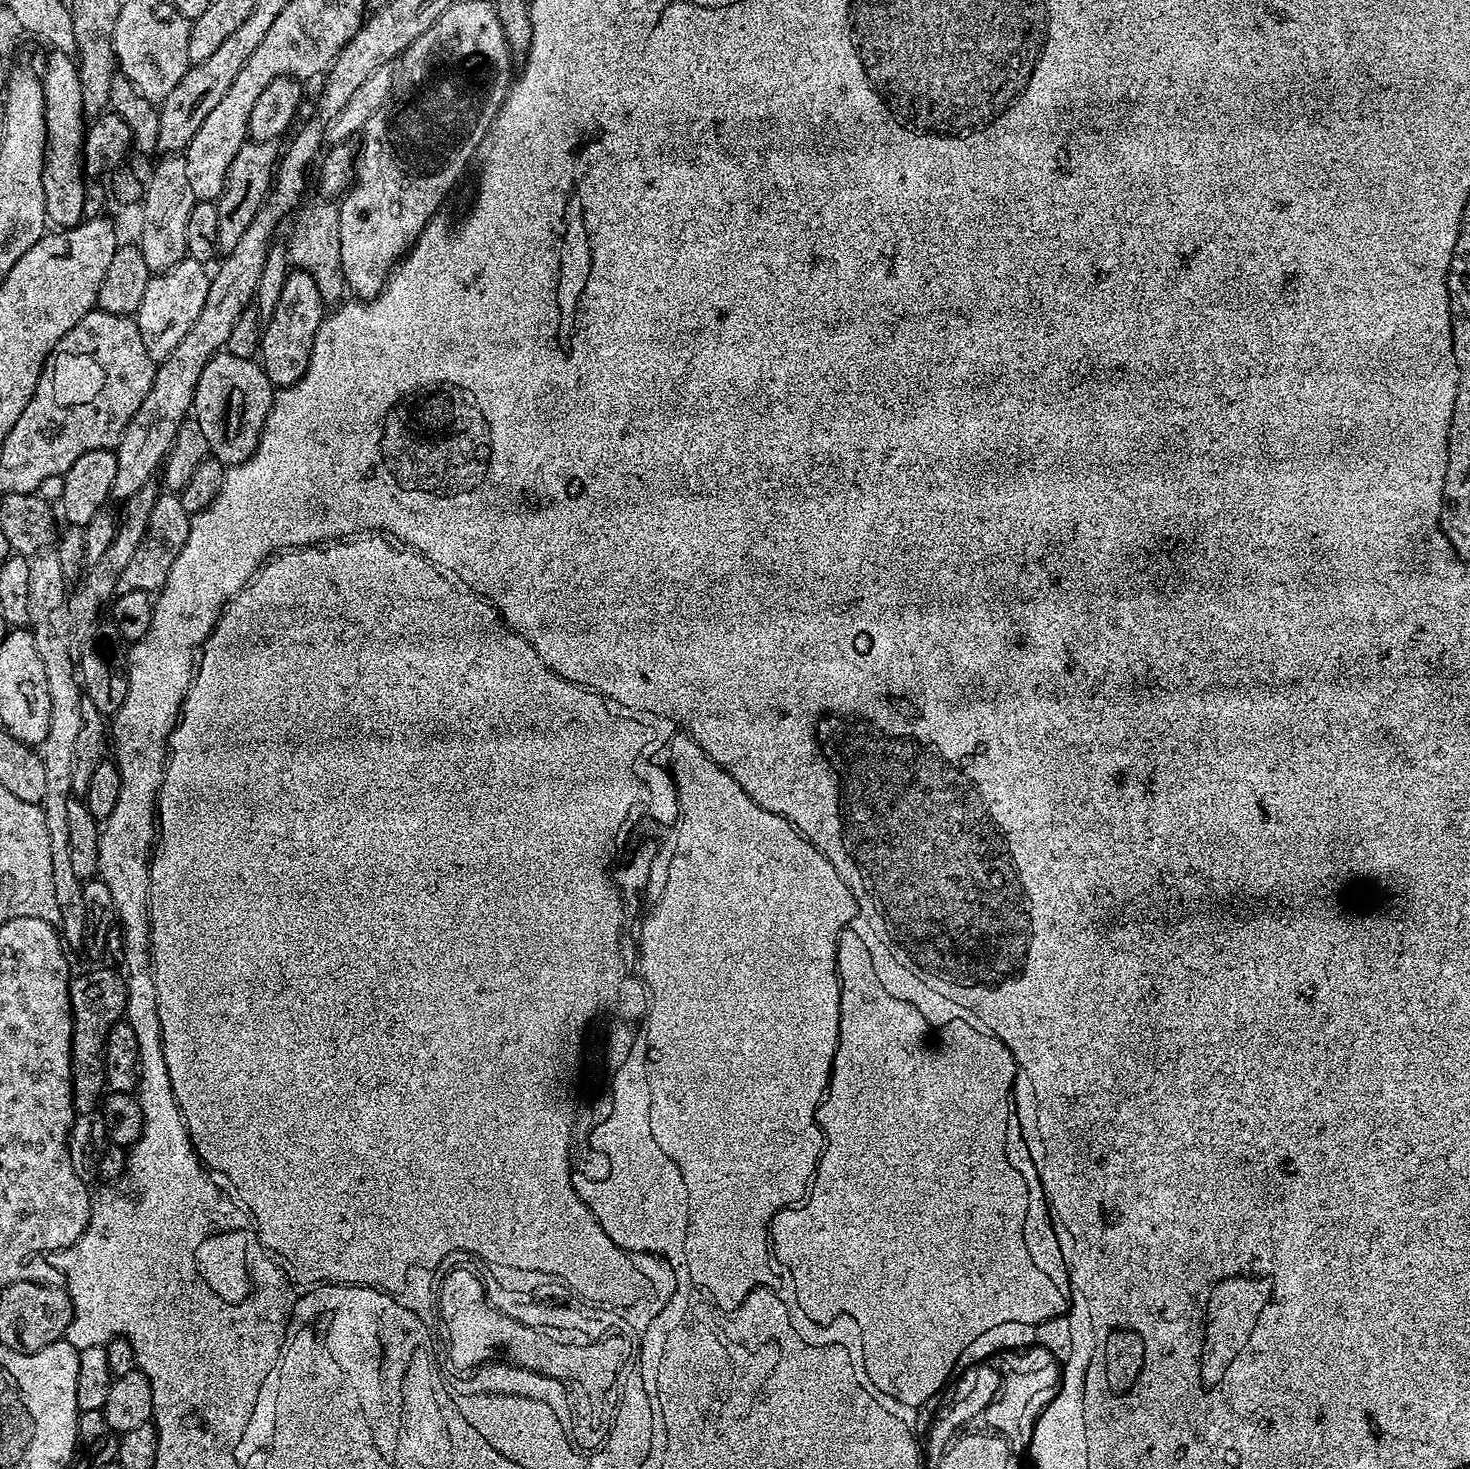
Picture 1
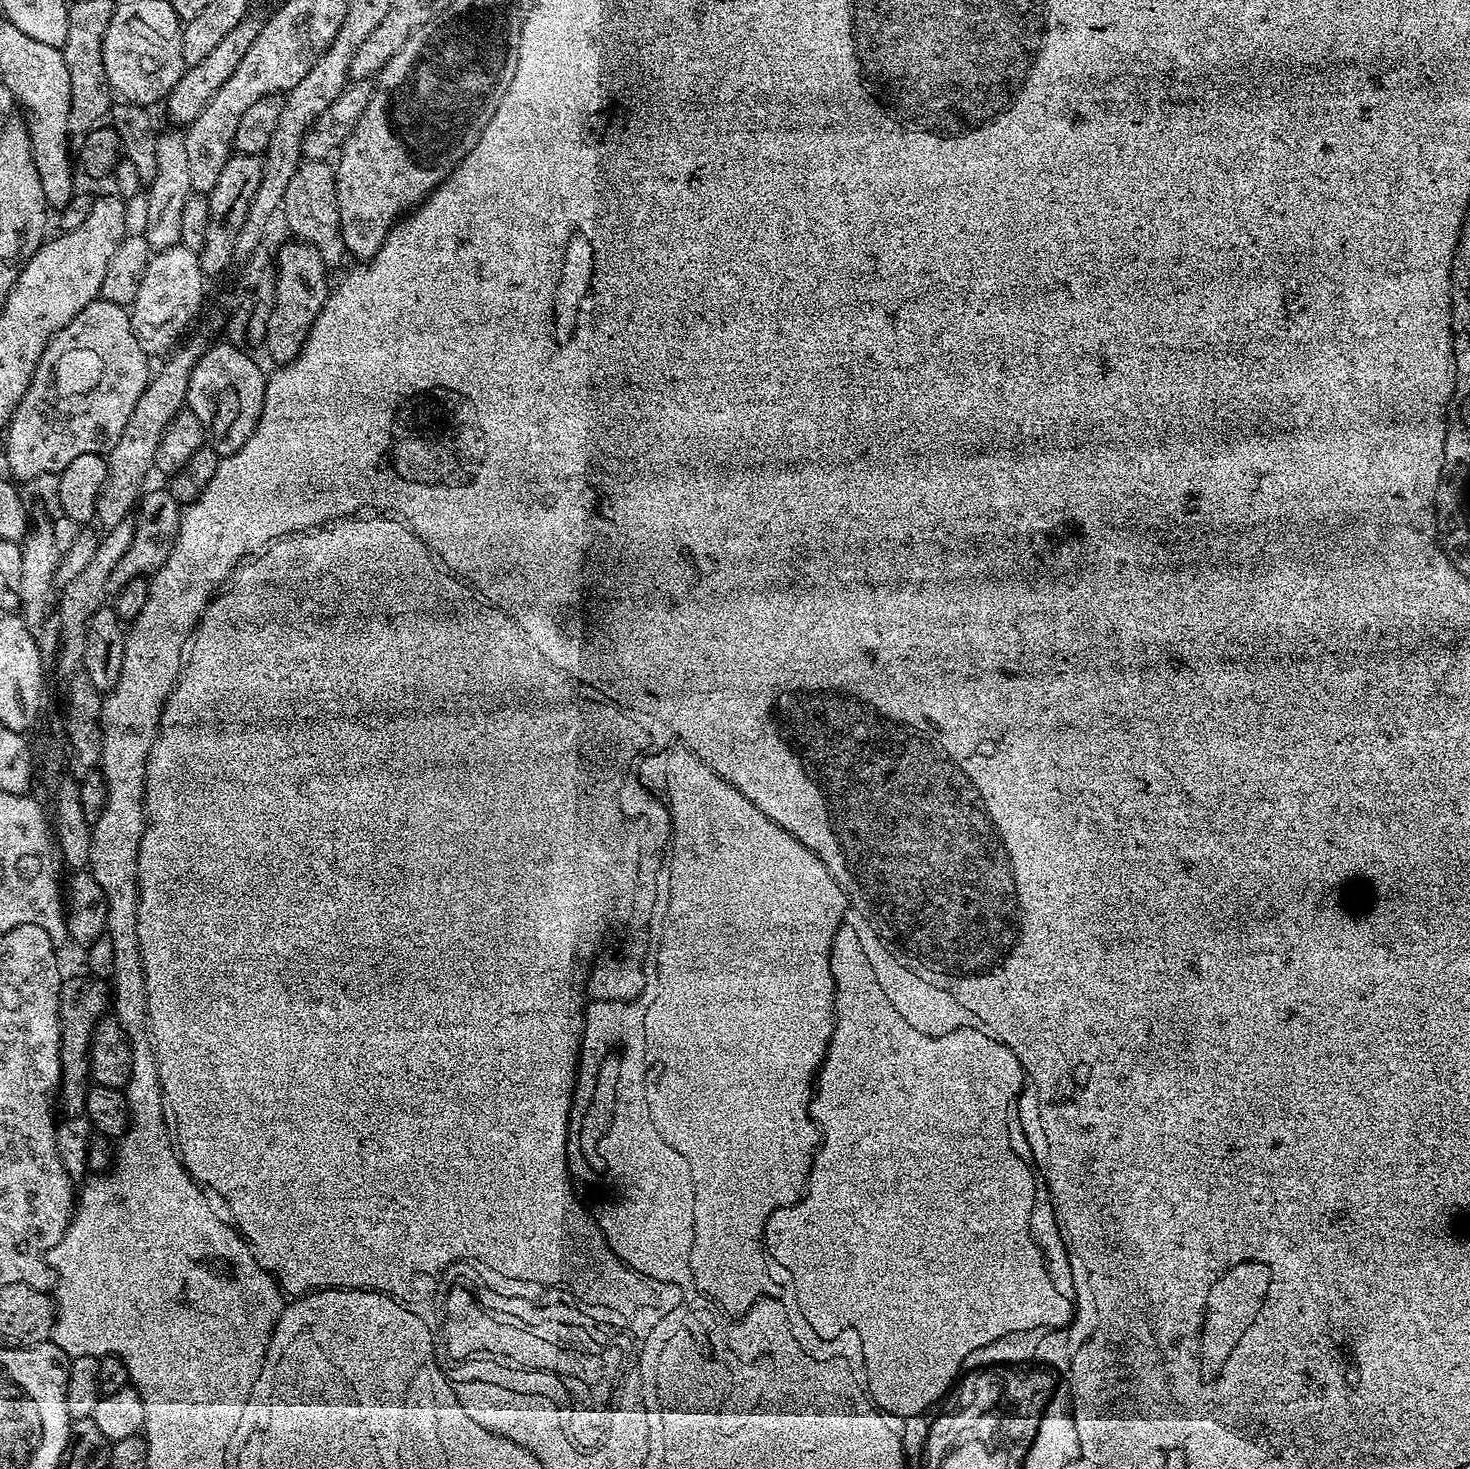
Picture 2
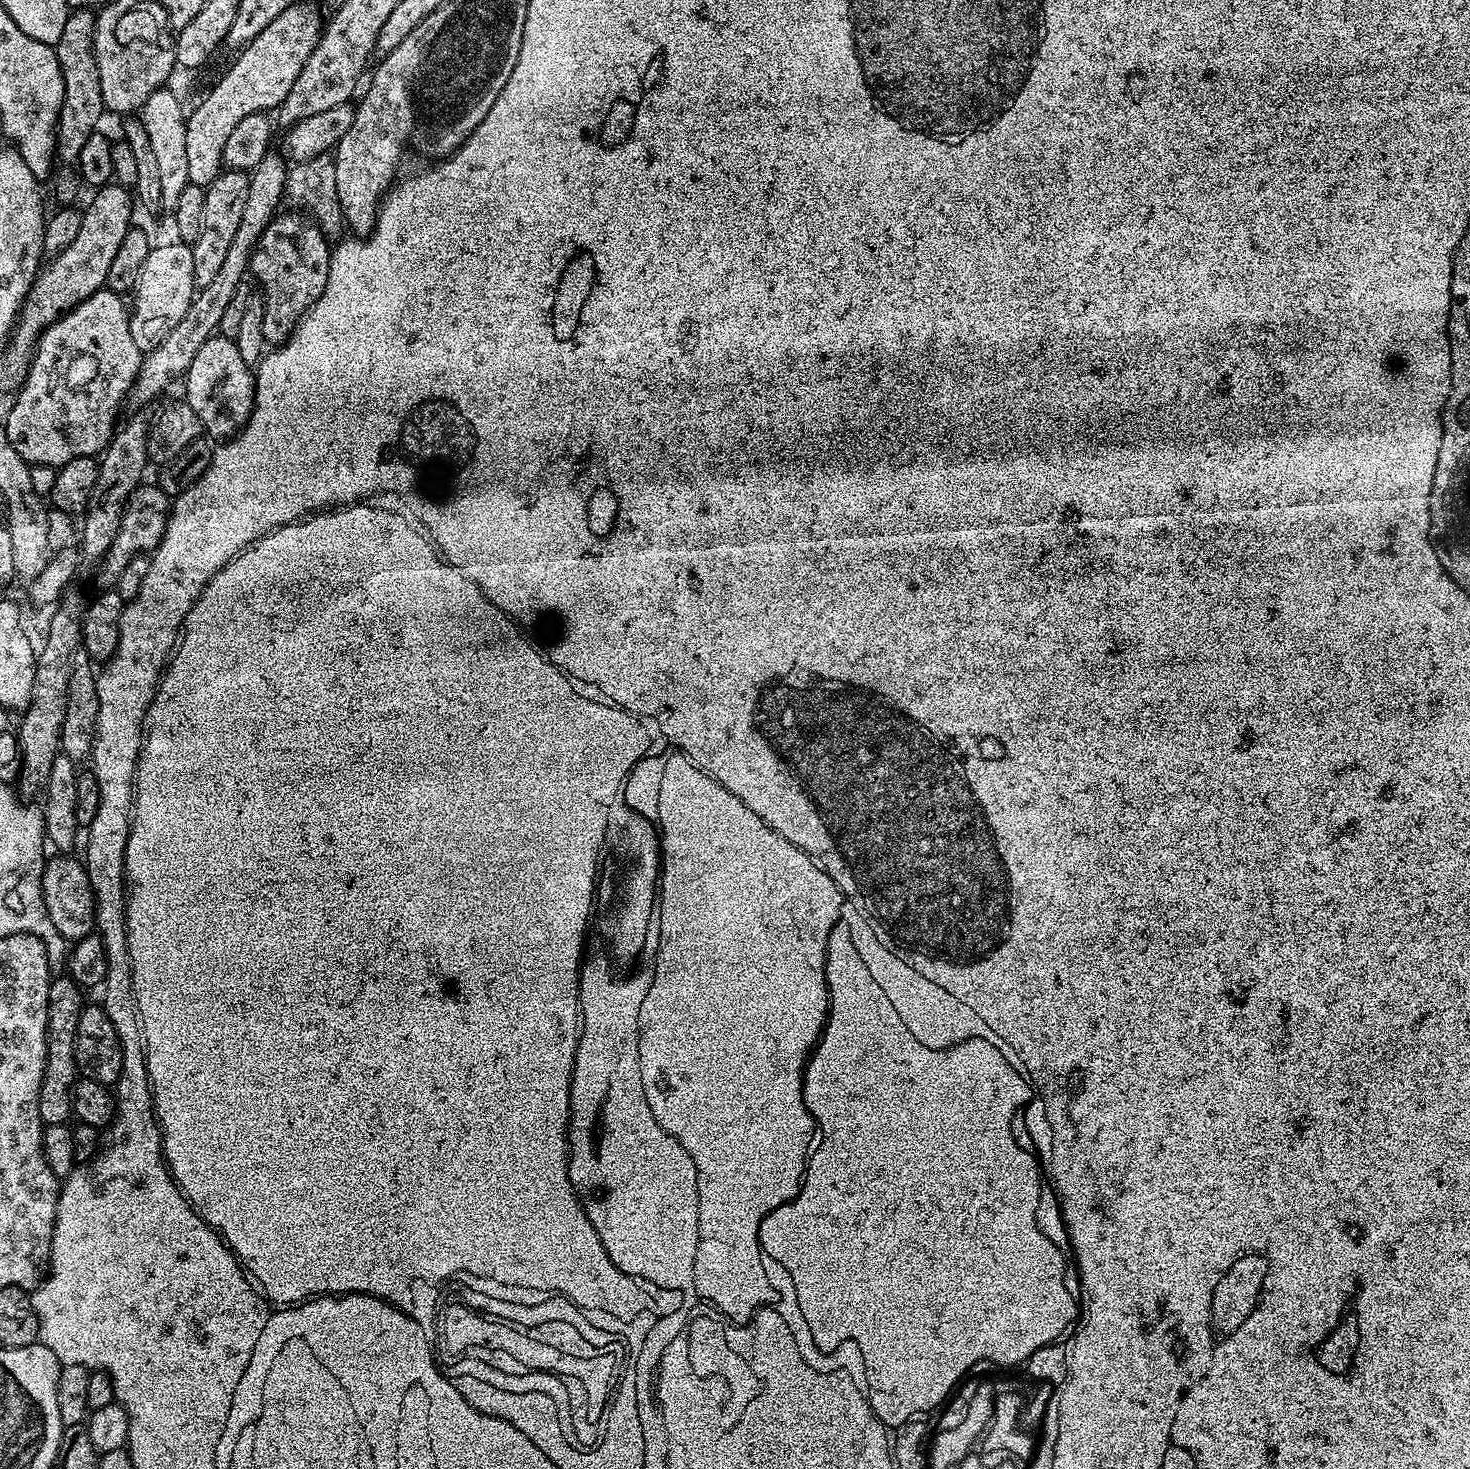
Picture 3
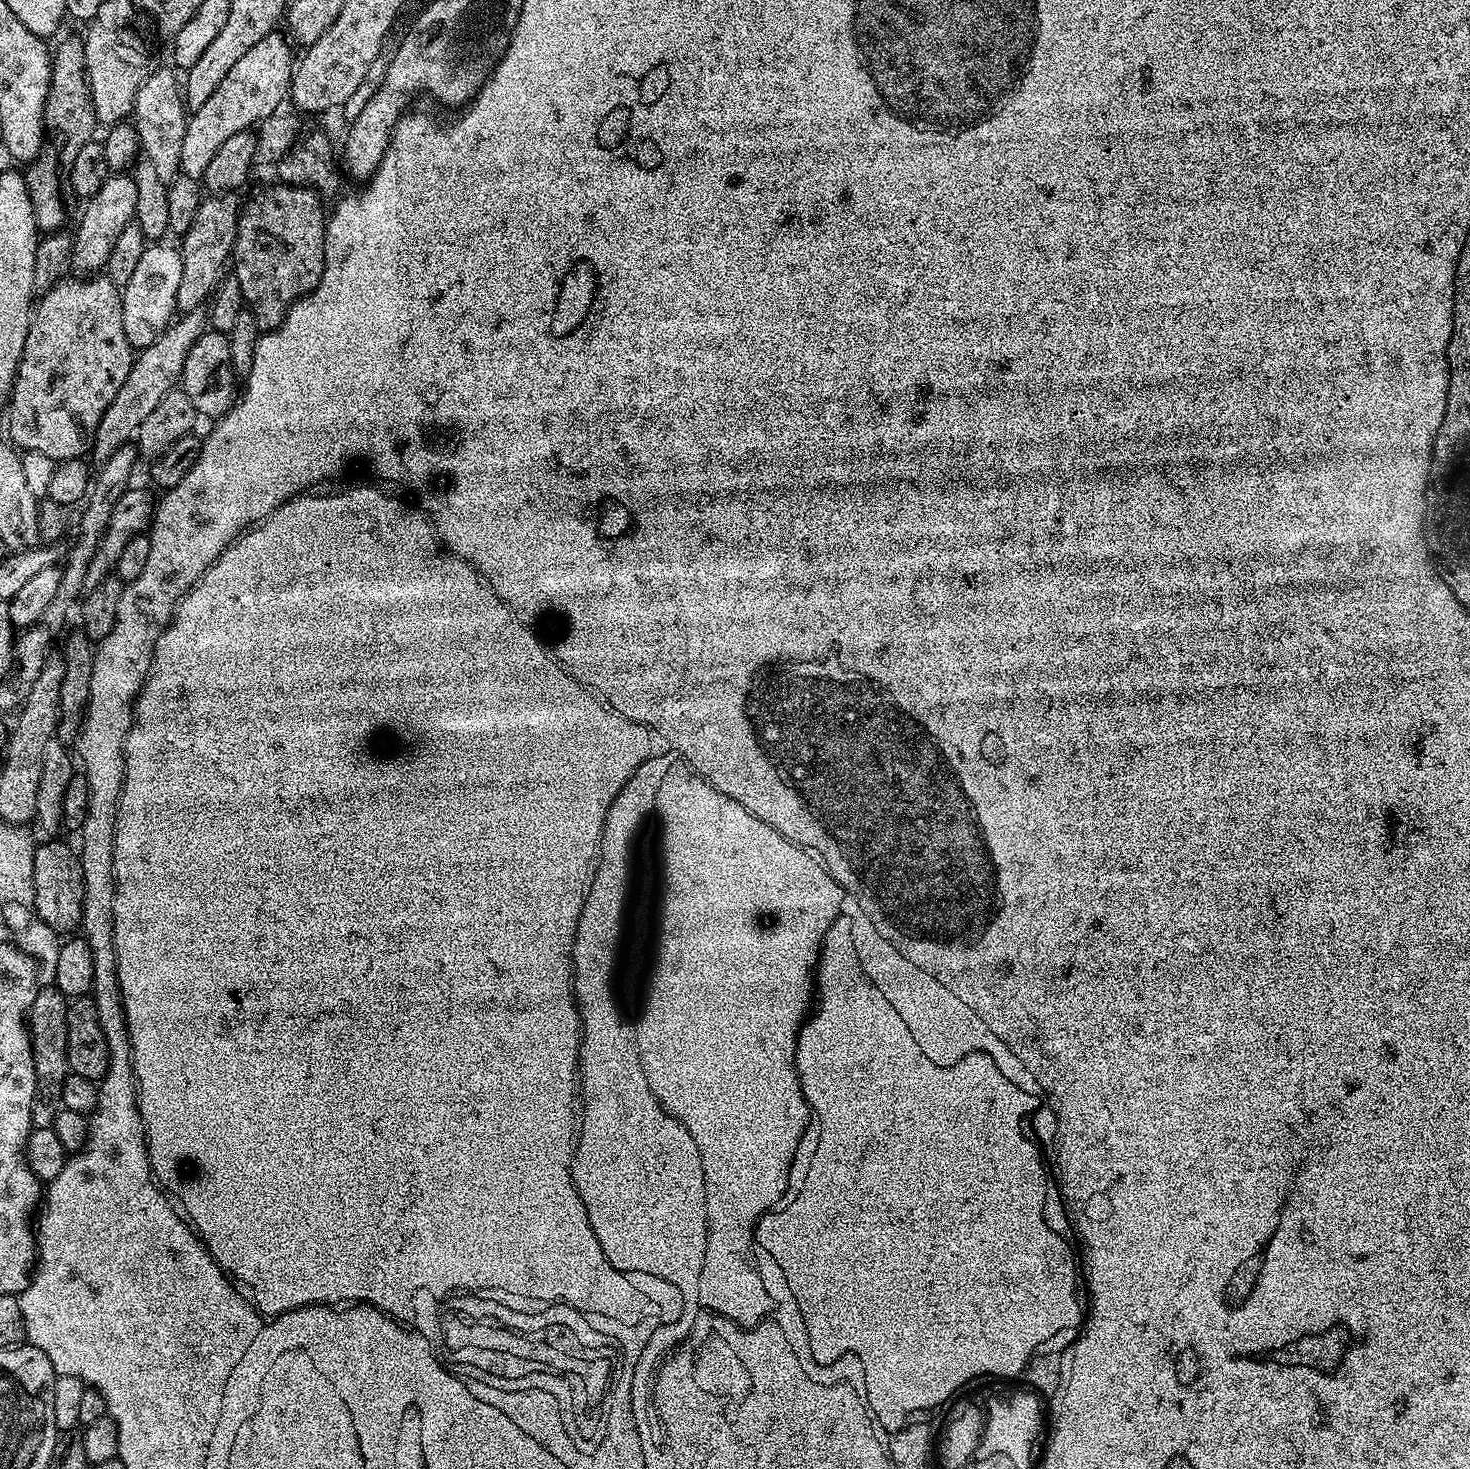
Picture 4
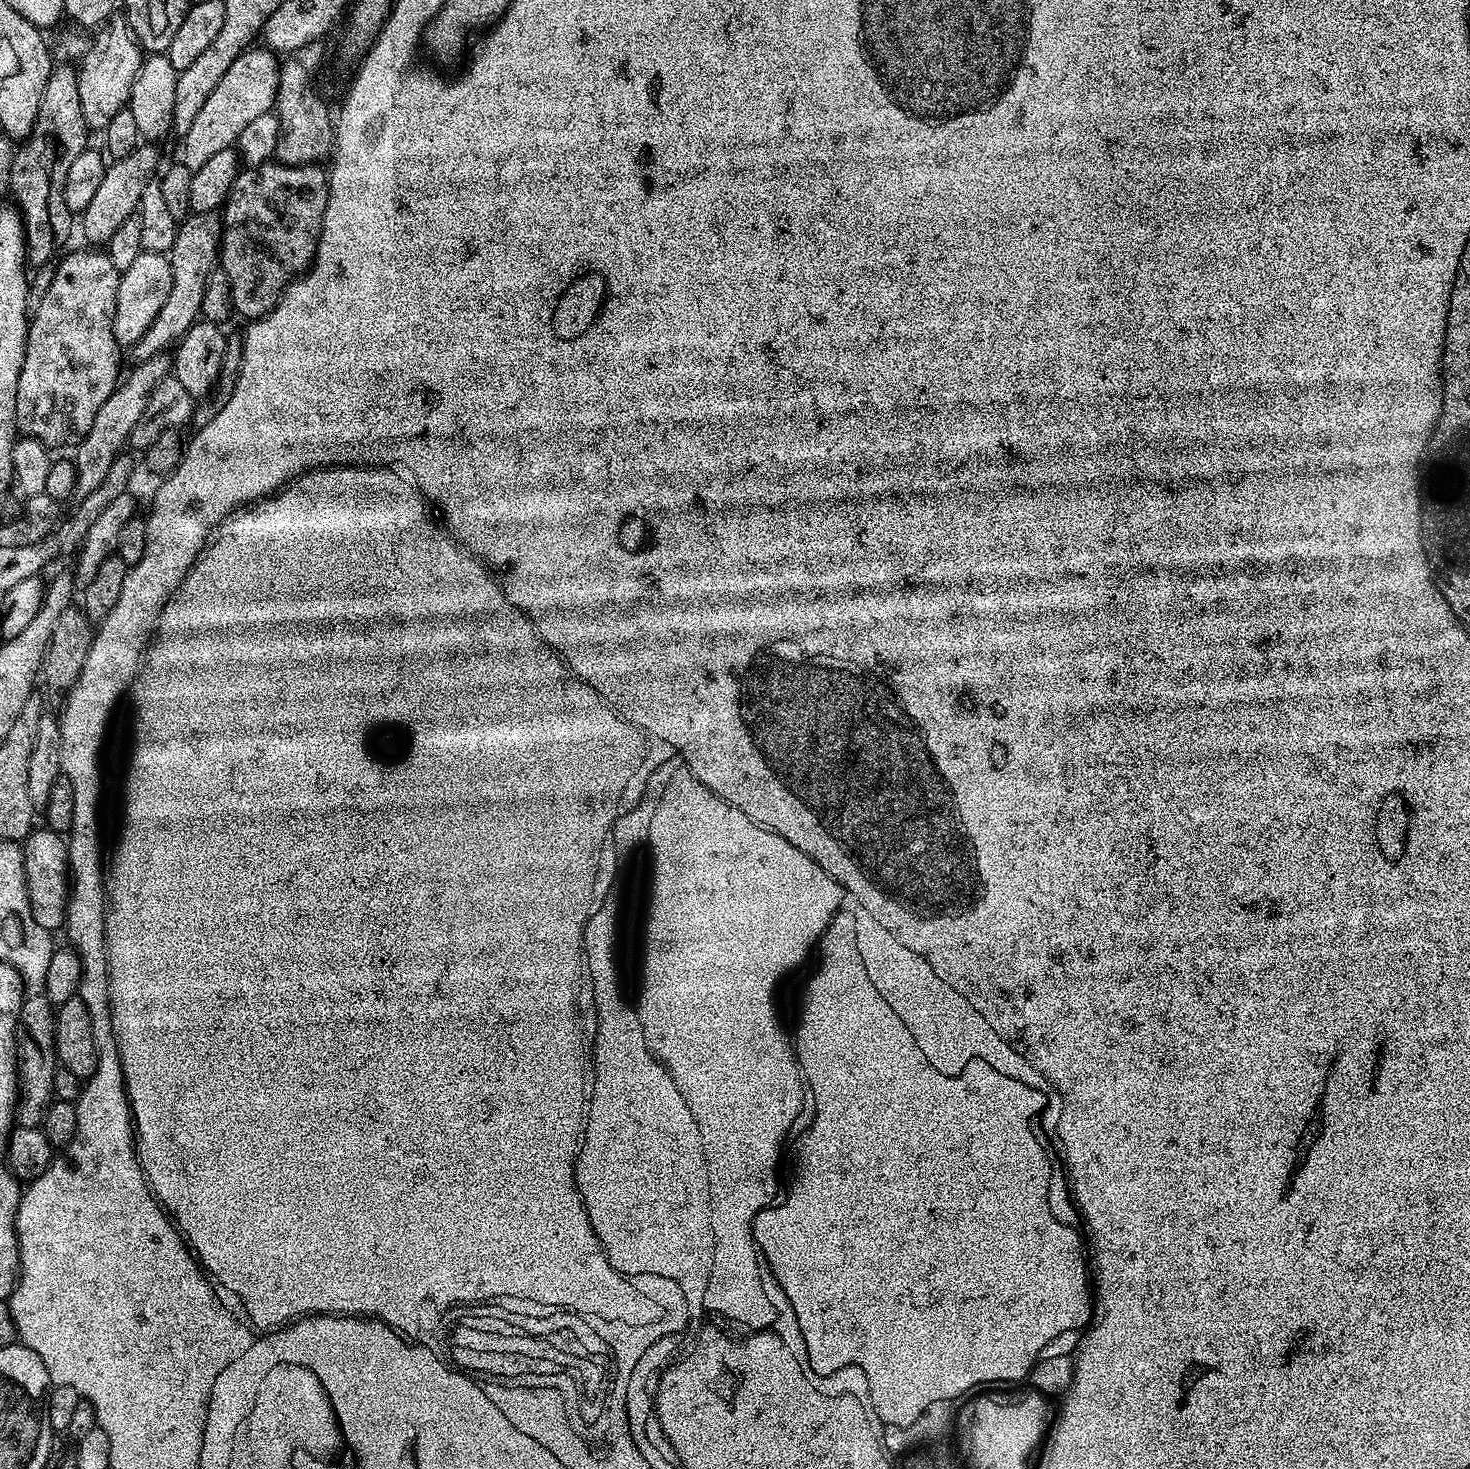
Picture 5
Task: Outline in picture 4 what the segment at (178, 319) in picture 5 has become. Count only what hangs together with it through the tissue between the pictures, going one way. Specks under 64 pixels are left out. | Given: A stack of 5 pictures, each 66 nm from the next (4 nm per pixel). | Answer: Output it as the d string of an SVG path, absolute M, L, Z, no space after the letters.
M212 194L201 199L198 214L194 214L194 222L190 222L190 230L179 241L182 286L178 290L176 306L181 313L203 307L225 275L224 263L227 265L232 255L236 241L236 223L240 217L241 201L236 198L232 194Z

